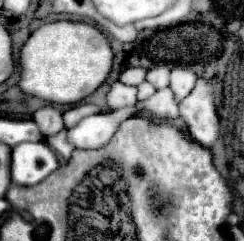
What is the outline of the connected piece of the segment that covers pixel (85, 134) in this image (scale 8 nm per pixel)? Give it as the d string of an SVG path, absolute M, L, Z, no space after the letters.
M140 104L116 112L102 112L84 118L78 126L68 130L68 138L76 148L102 148L114 136L118 124L140 112Z

